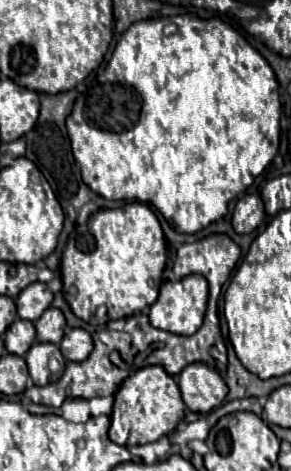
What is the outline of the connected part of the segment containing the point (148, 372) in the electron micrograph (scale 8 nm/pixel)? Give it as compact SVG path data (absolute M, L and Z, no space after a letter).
M151 365L129 375L121 389L115 393L115 405L111 413L111 439L127 439L127 445L143 445L169 435L185 415L185 403L181 399L179 385L161 365Z

